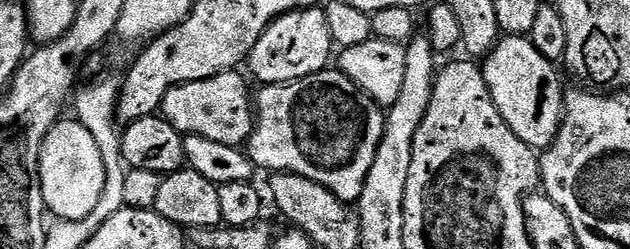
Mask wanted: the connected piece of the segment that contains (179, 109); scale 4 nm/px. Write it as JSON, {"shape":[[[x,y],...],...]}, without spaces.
{"shape":[[[239,70],[223,71],[214,77],[206,77],[206,81],[190,81],[182,85],[174,85],[164,98],[162,118],[170,125],[174,125],[174,129],[178,129],[183,136],[197,135],[206,137],[206,141],[218,141],[218,145],[243,148],[252,138],[254,95],[251,90],[248,92],[249,80],[240,74]]]}

